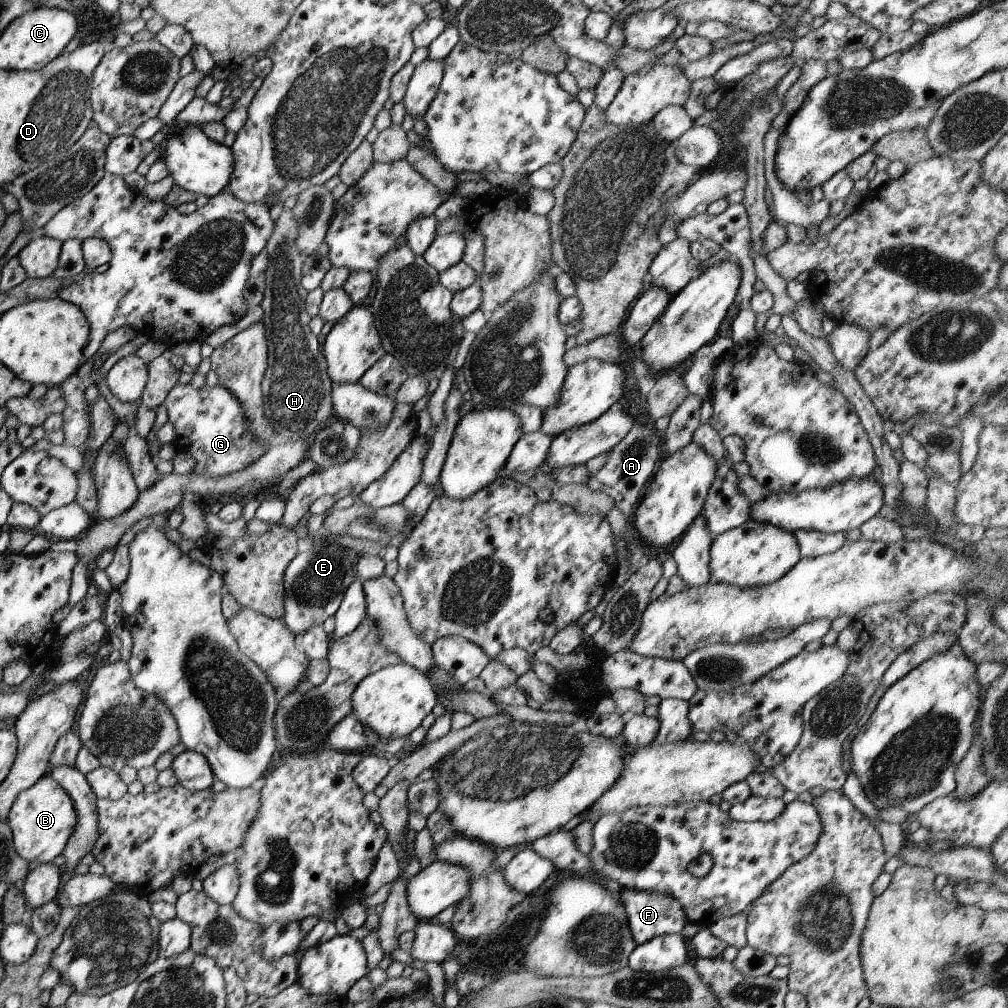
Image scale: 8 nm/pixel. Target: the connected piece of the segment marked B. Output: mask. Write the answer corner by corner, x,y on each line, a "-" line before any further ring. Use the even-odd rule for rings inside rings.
47,773
33,786
27,787
17,795
5,821
11,831
11,842
15,852
29,866
33,866
39,863
51,863
55,856
61,854
73,832
76,814
67,793

